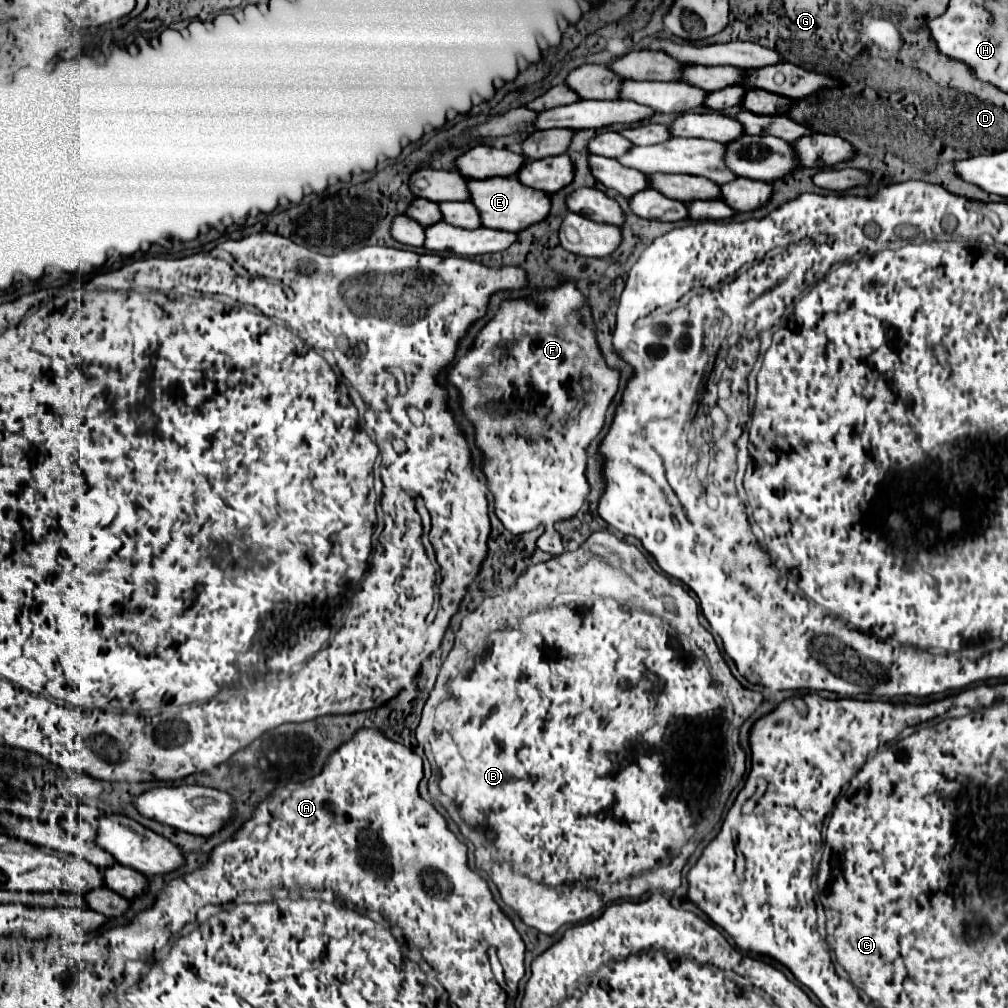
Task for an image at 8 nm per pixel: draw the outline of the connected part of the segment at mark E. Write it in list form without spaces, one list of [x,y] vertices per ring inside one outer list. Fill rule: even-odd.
[[[497,176],[497,178],[487,178],[487,180],[469,180],[469,192],[471,192],[471,202],[479,208],[483,226],[495,228],[495,230],[507,230],[507,232],[517,234],[523,228],[529,228],[531,224],[537,224],[539,220],[545,220],[549,210],[551,210],[549,194],[521,184],[517,176],[511,176],[511,178]]]

